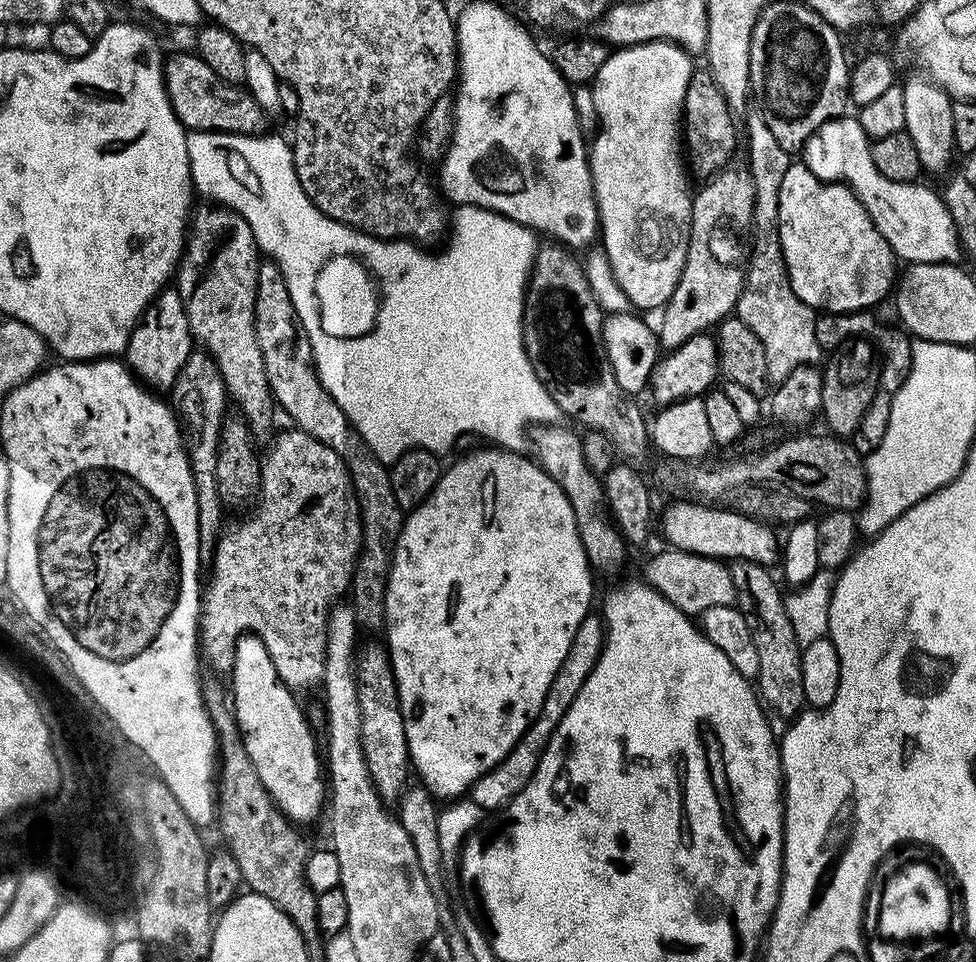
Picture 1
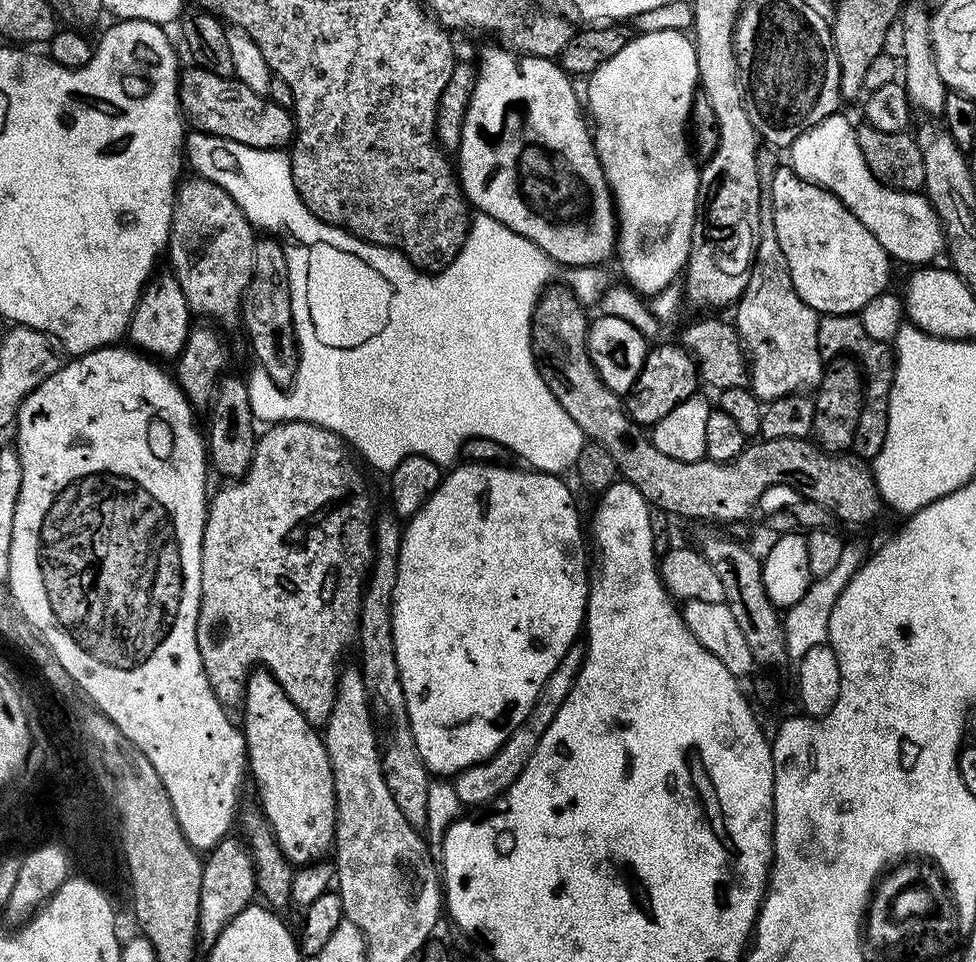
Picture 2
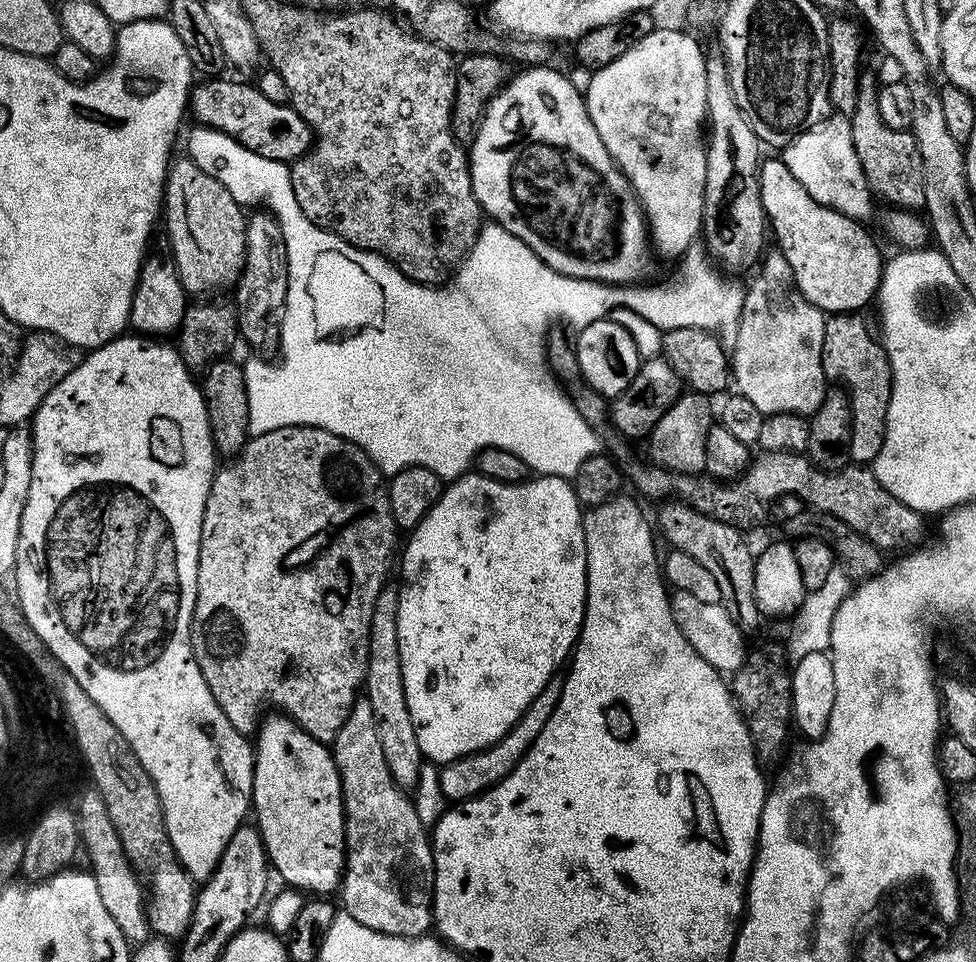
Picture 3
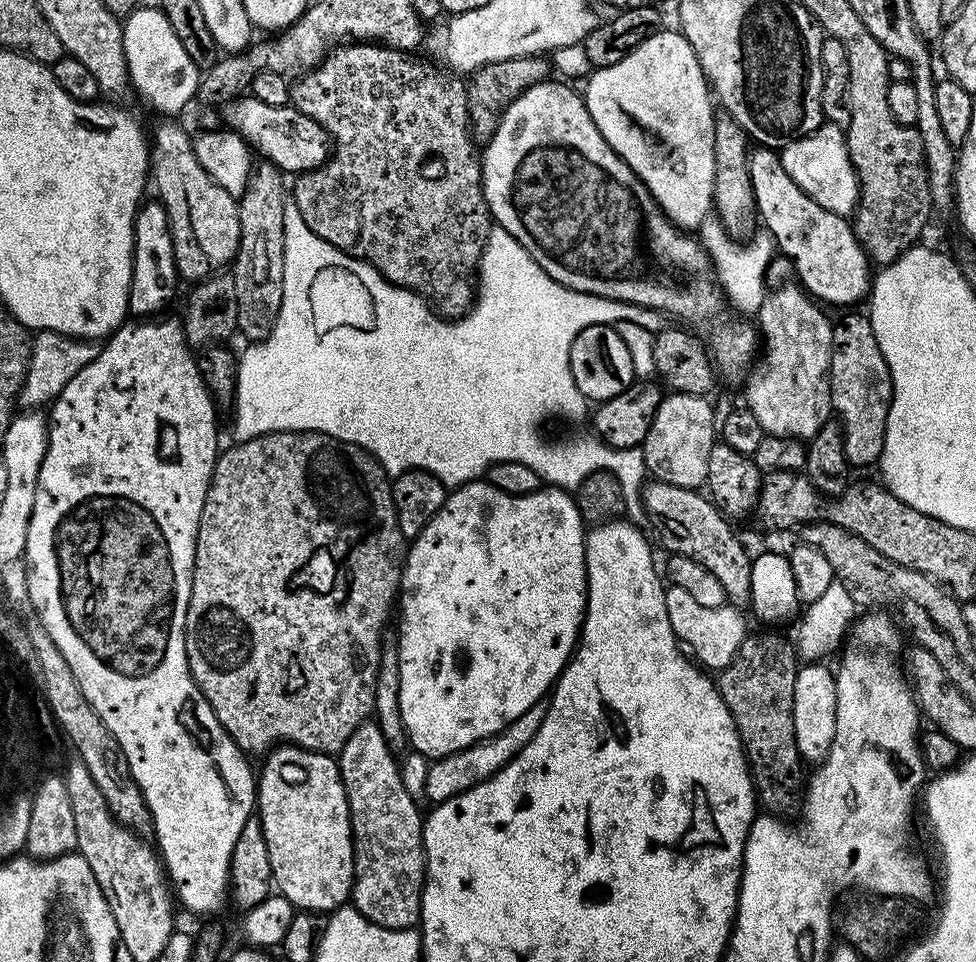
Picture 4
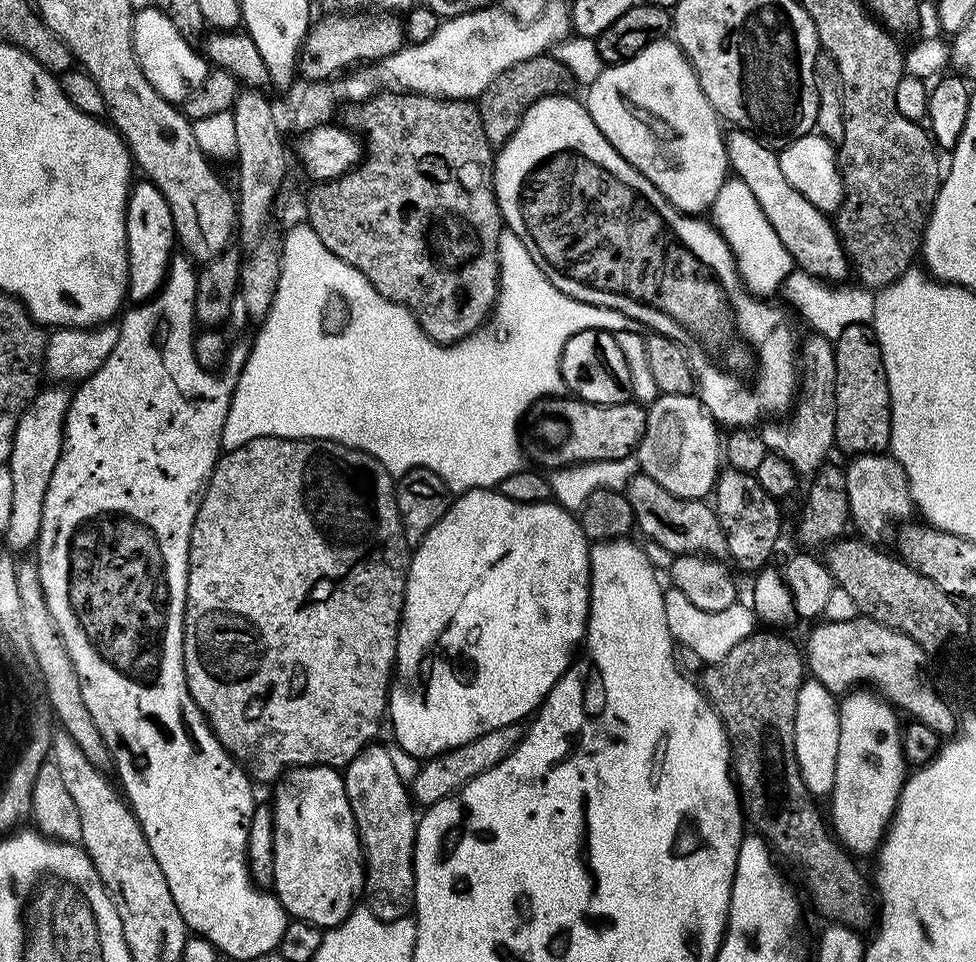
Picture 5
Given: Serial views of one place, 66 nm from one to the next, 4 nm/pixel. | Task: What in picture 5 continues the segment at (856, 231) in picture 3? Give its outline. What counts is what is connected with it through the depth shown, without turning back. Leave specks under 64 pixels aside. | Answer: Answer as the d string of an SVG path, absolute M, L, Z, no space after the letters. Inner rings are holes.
M735 126L727 129L724 148L728 152L728 162L735 179L750 186L750 194L758 198L762 214L766 214L770 226L774 226L774 234L782 238L782 246L786 246L791 254L793 265L825 282L847 281L847 276L850 276L848 255L844 253L835 223L825 212L802 198L802 194L798 194L790 182L786 182L777 149L752 132L747 132L745 128Z

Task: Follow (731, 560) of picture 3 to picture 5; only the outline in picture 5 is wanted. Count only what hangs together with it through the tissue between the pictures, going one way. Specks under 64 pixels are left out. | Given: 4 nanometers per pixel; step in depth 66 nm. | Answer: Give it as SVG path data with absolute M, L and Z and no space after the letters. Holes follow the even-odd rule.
M637 474L630 478L626 495L630 510L636 519L635 527L648 540L653 540L660 548L672 552L673 557L697 553L701 556L724 558L728 547L722 526L718 522L711 503L704 500L683 500L658 486L654 478Z

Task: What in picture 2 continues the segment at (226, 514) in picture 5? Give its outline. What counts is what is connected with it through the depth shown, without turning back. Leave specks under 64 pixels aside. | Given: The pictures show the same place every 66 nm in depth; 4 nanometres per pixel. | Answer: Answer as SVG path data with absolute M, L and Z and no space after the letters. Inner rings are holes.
M283 420L281 424L265 427L259 433L248 473L235 482L225 483L223 485L225 488L217 496L215 493L209 499L202 538L202 590L200 591L196 641L198 654L202 654L202 666L206 670L206 678L221 704L239 705L244 699L244 687L248 684L250 673L259 666L272 673L272 677L282 686L290 702L298 706L300 713L313 726L323 725L328 715L332 713L338 669L342 664L340 655L351 644L353 647L357 639L360 603L364 597L364 586L368 583L368 573L372 570L372 557L376 555L372 496L368 493L368 484L364 481L363 474L356 469L351 455L353 456L353 453L346 447L346 441L337 432L332 432L329 428L321 428L319 424L312 424L308 420Z

